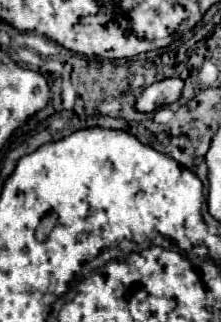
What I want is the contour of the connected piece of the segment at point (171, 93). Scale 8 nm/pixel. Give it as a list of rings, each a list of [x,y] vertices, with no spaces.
[[[167,78],[167,80],[155,82],[141,92],[141,96],[137,100],[137,110],[139,112],[155,112],[157,108],[179,100],[181,90],[183,90],[181,78]]]

